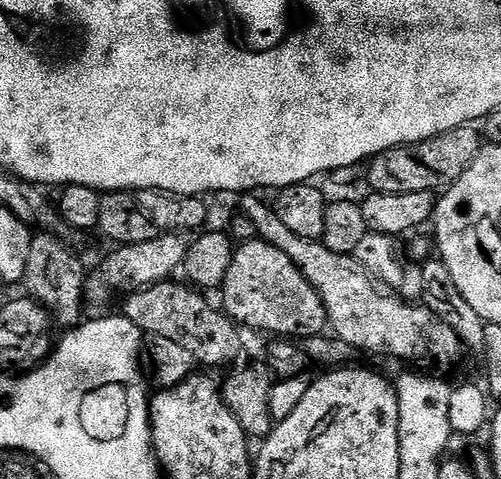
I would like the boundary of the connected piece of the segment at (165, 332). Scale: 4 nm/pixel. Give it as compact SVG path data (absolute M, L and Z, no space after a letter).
M176 279L158 281L125 296L123 316L140 328L144 335L162 335L162 339L171 339L190 351L197 366L209 365L216 369L219 365L228 365L231 361L240 361L243 357L260 357L264 353L265 338L255 329L243 329L227 313L216 309L207 301L203 292L197 291L191 284L179 285Z

